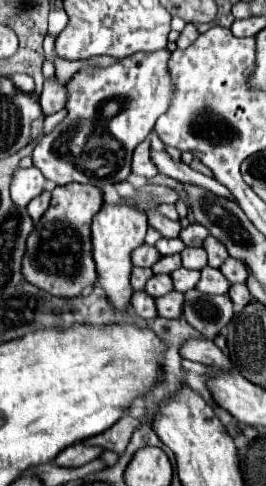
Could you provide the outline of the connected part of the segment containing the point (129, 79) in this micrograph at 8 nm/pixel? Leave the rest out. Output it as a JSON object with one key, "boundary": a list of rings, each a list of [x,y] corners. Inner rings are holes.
{"boundary":[[[153,51],[153,53],[135,53],[125,57],[123,61],[99,69],[99,67],[83,67],[69,81],[69,101],[67,101],[67,117],[57,125],[55,131],[43,135],[33,151],[33,165],[55,185],[67,183],[93,183],[103,187],[107,181],[123,181],[129,177],[131,155],[133,149],[145,141],[155,121],[169,107],[171,81],[167,71],[169,51]],[[107,101],[123,101],[123,109],[105,123],[109,135],[99,135],[97,117],[101,103]],[[65,133],[69,133],[65,137]],[[93,147],[103,147],[101,153],[91,151]],[[107,165],[107,179],[97,177],[97,169]]]}

